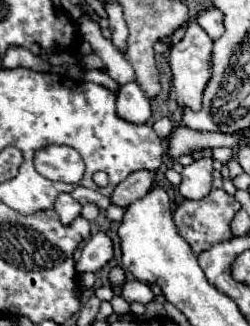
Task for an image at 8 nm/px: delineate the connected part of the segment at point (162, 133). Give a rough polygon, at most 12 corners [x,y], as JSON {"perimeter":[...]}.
{"perimeter":[[169,118],[153,122],[153,130],[159,138],[167,138],[173,132]]}

